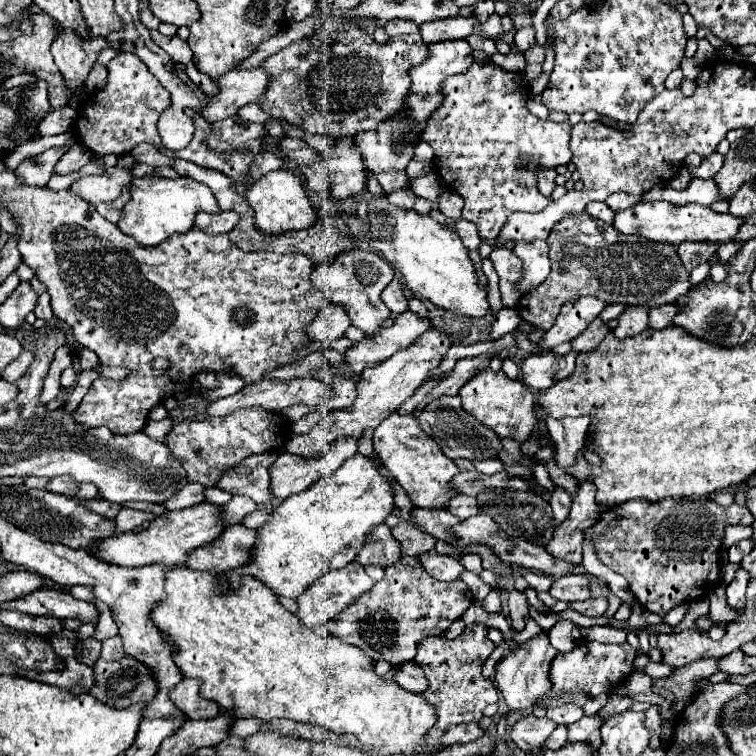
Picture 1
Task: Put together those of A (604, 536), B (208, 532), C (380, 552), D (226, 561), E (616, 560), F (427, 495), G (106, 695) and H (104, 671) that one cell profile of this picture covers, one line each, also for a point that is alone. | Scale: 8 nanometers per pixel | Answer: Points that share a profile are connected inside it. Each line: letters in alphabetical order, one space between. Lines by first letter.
A E
B
C
D
F
G H

